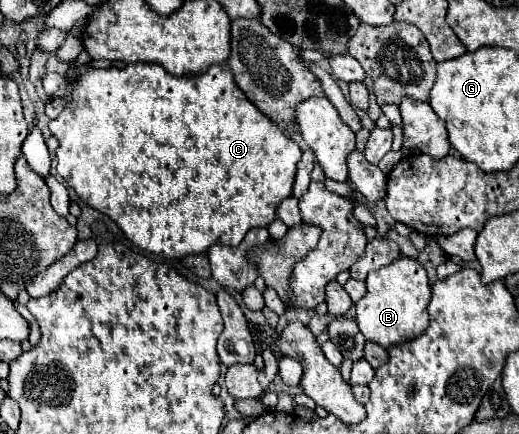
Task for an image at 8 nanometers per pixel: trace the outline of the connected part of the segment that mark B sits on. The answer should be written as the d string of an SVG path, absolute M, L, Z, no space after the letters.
M408 257L396 259L392 265L372 271L366 279L368 293L356 303L356 321L364 337L372 343L390 349L418 337L430 323L428 303L430 303L430 285L426 269Z

